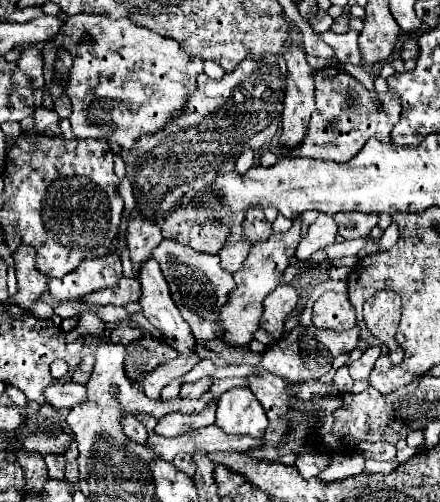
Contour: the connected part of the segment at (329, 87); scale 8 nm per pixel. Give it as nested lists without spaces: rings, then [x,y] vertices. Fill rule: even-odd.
[[[334,66],[318,70],[318,74],[314,76],[314,80],[316,80],[316,110],[312,114],[310,128],[308,128],[308,134],[306,134],[304,142],[298,148],[290,150],[288,152],[290,156],[308,156],[308,158],[322,158],[322,160],[346,162],[346,160],[352,160],[362,150],[362,146],[366,144],[368,138],[376,136],[382,142],[390,142],[390,132],[392,132],[394,124],[398,124],[398,120],[400,120],[400,104],[398,104],[397,94],[391,90],[388,90],[387,93],[366,90],[356,78],[352,78],[350,74],[346,74],[342,68],[334,68]],[[350,92],[356,92],[354,100],[348,98]],[[381,98],[386,98],[387,104],[389,104],[389,112],[378,111],[378,106],[376,106],[375,102],[378,100],[381,101]]]

